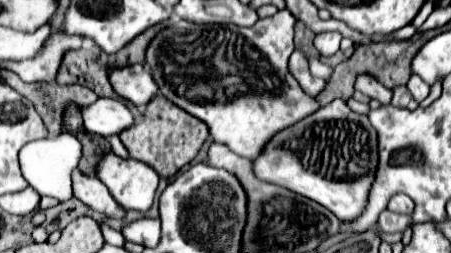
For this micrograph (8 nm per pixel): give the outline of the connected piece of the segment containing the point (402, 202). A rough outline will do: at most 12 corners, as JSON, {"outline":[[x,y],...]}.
{"outline":[[396,194],[388,210],[412,214],[414,202],[406,194]]}

